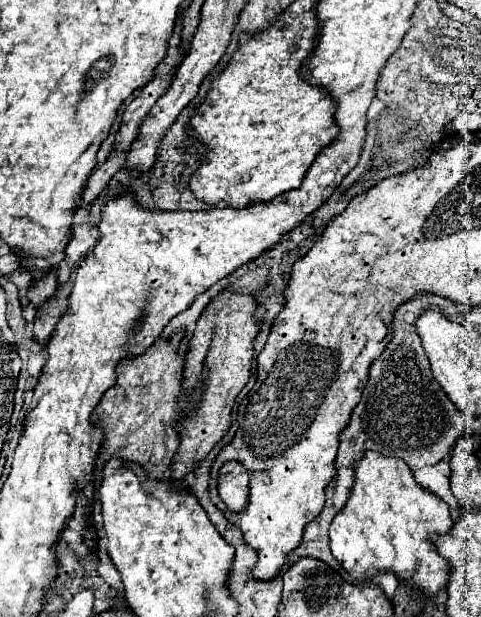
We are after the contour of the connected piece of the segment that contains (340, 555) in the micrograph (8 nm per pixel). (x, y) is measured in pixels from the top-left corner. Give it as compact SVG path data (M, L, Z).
M366 451L364 457L356 463L356 481L352 487L352 495L344 509L334 517L330 525L330 549L338 563L358 581L370 581L376 573L394 573L400 581L412 583L412 587L420 589L426 597L434 597L450 577L448 561L438 553L436 545L432 543L432 535L442 535L452 529L452 519L448 505L424 491L416 481L412 471L402 459L384 457L374 451Z

